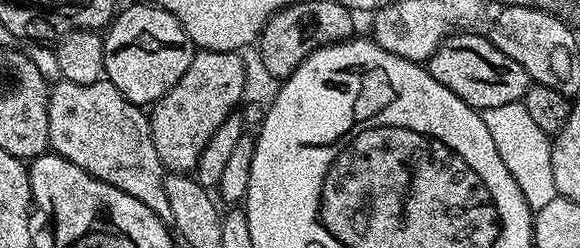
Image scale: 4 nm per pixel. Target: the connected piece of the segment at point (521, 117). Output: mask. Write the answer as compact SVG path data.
M524 102L495 105L495 109L487 109L481 112L481 116L483 125L487 125L487 130L495 140L495 149L499 149L499 157L503 157L503 165L507 165L511 177L515 177L515 185L519 185L519 193L523 193L523 197L530 201L556 197L555 173L551 170L551 137L543 133L538 123L527 114Z

